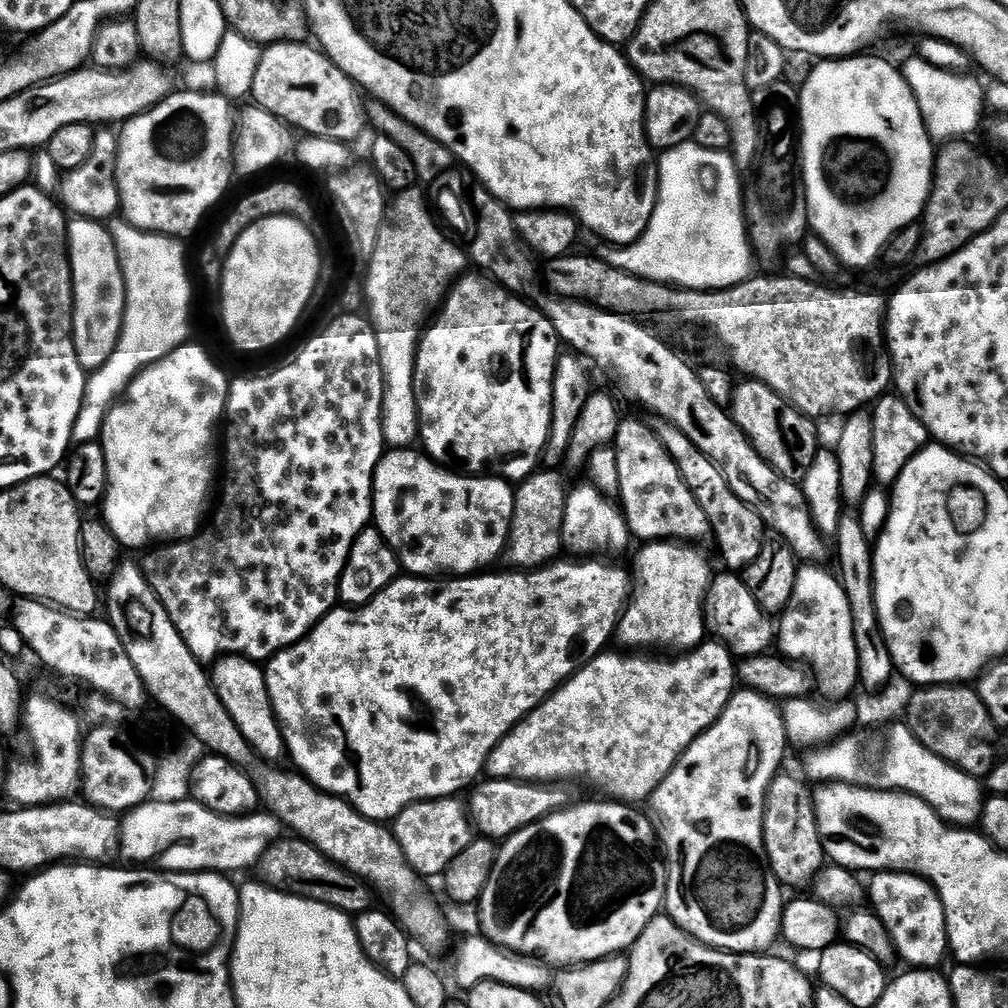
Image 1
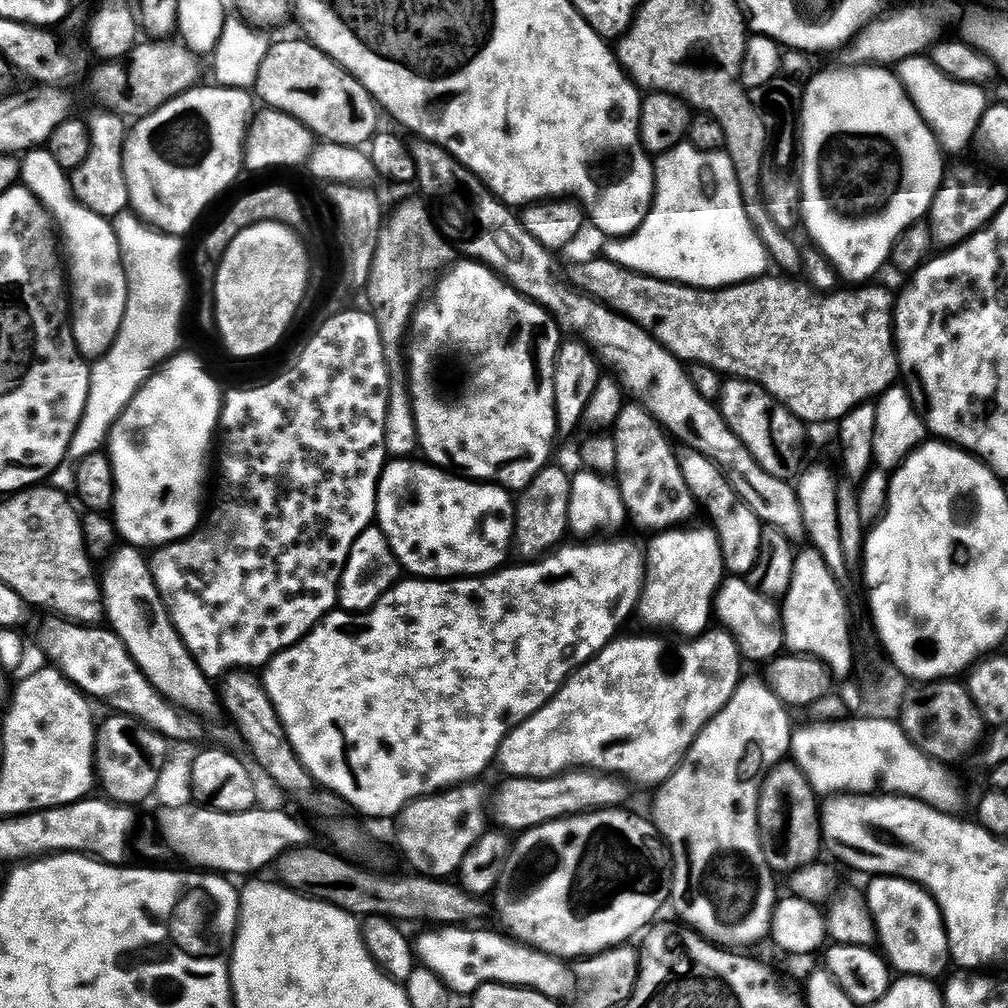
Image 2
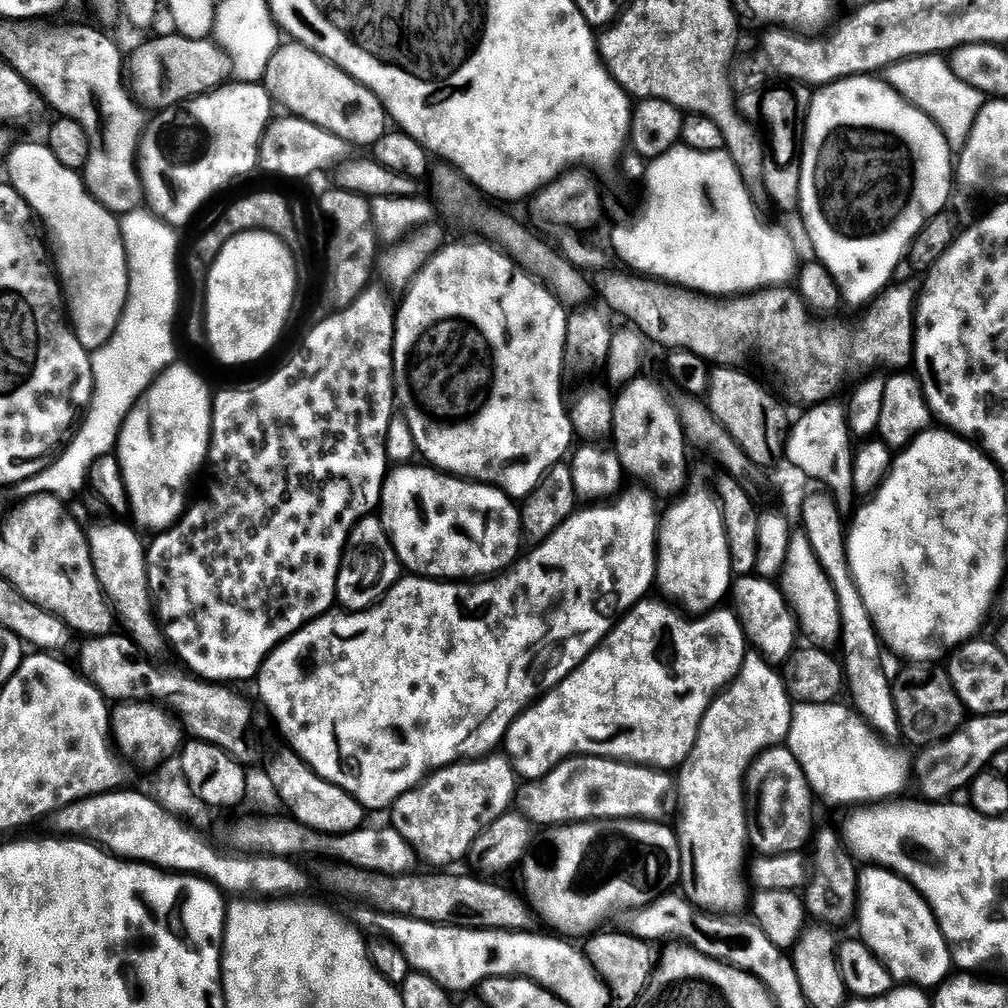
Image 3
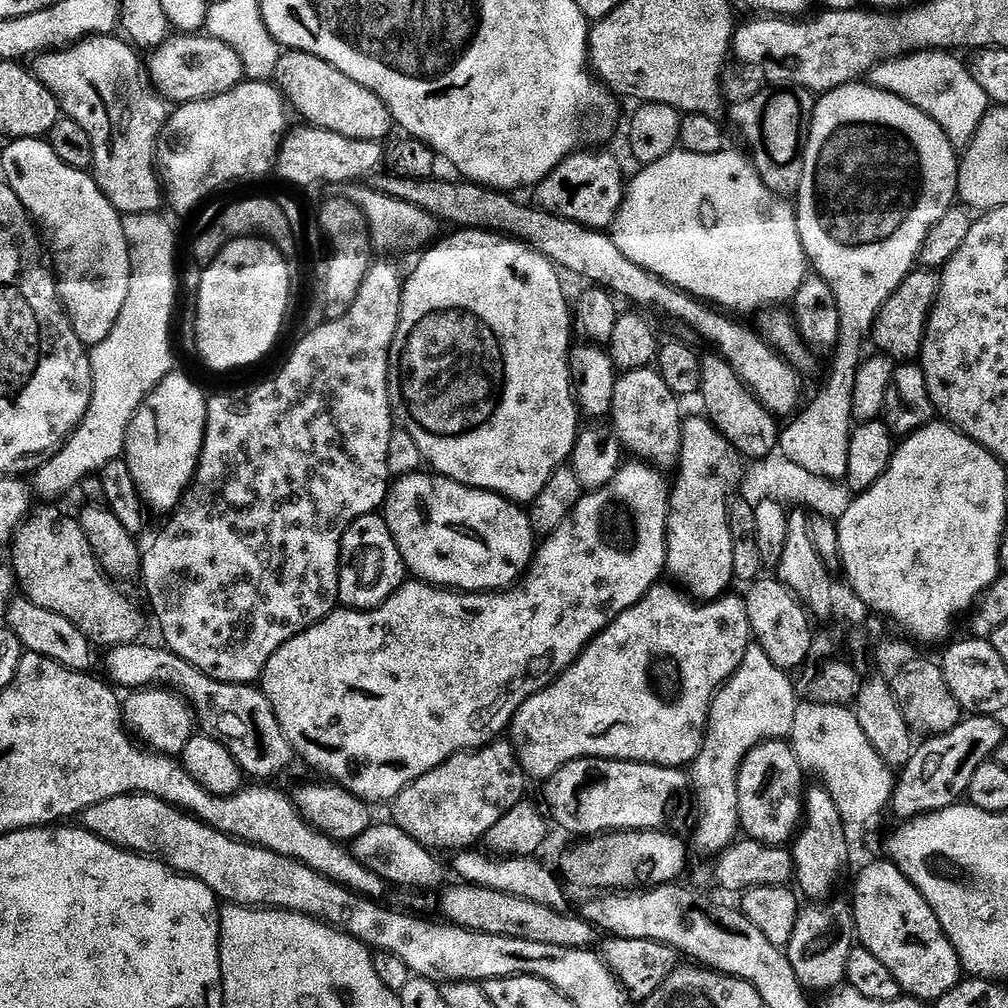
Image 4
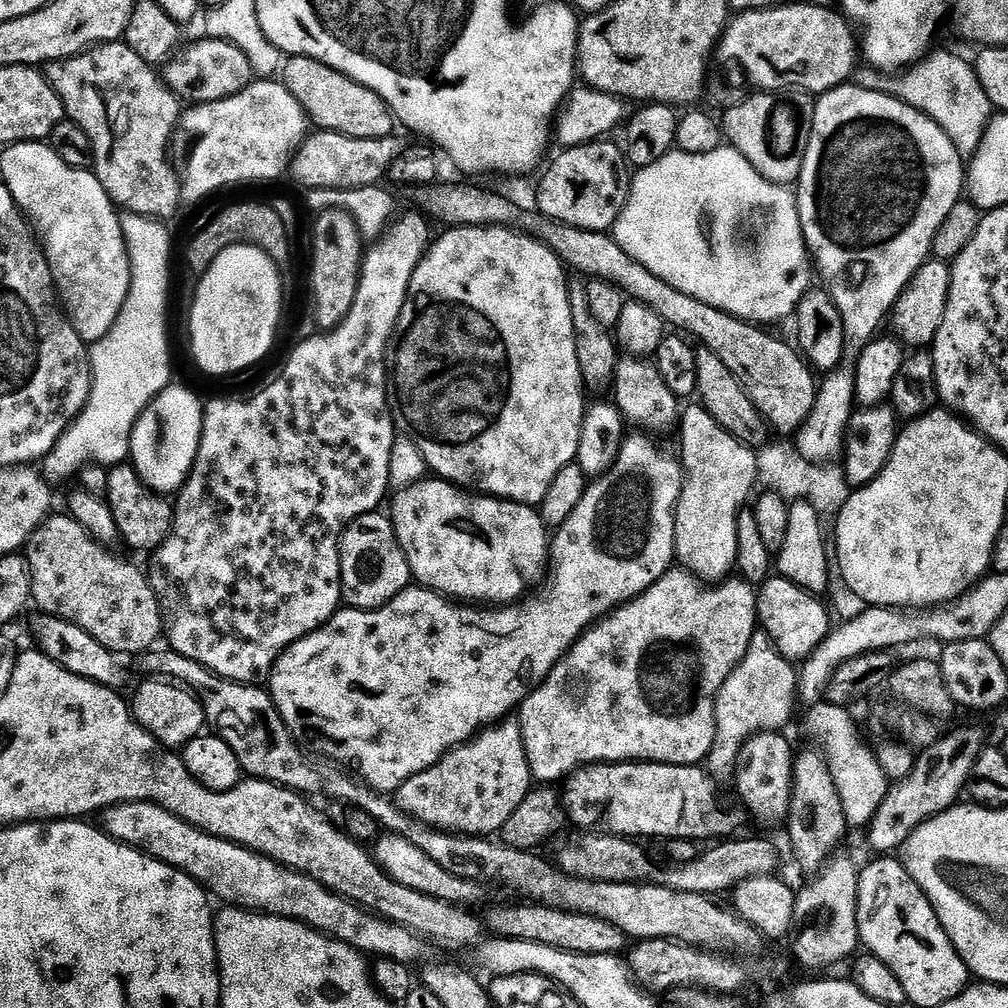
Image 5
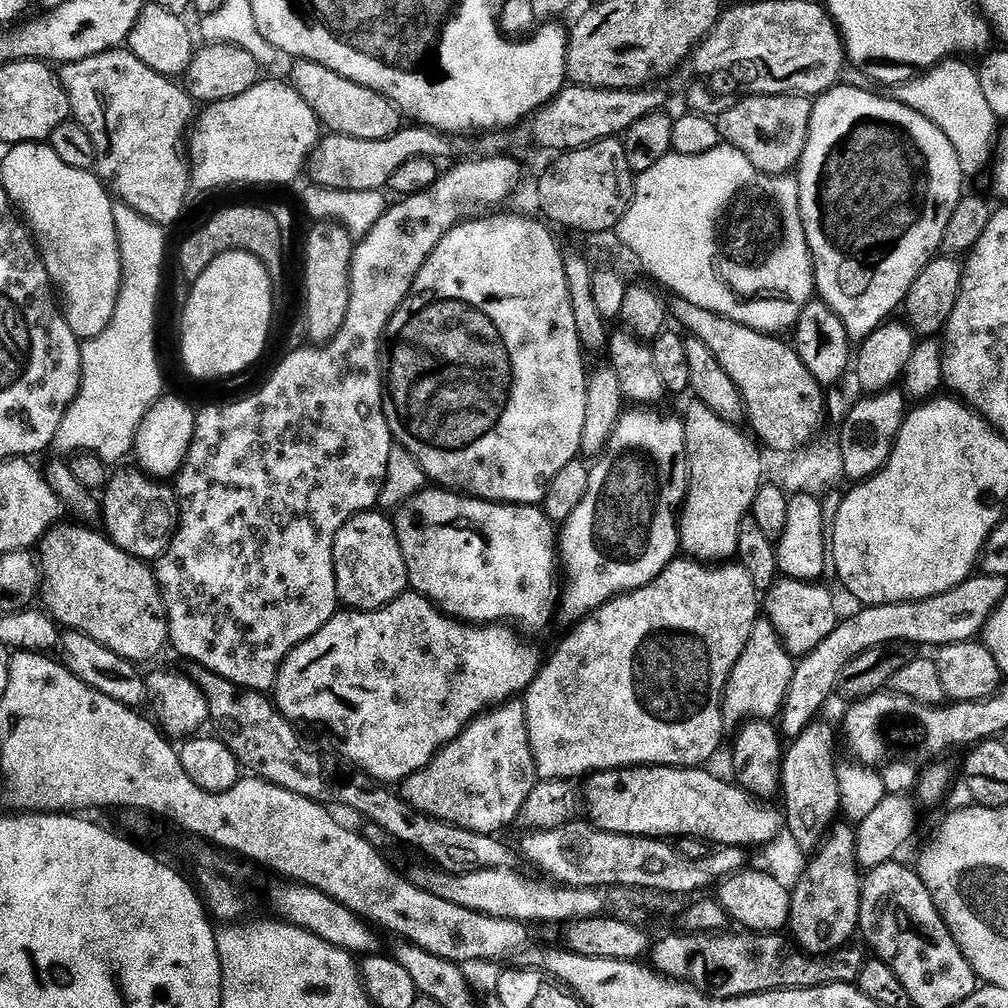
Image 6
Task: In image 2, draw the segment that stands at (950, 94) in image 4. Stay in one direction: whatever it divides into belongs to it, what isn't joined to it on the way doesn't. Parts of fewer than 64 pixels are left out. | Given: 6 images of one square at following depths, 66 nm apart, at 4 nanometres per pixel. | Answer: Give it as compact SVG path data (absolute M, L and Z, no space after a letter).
M927 55L911 56L898 65L900 85L912 100L912 105L919 110L920 116L932 133L940 141L945 153L964 152L973 147L976 131L980 128L980 120L984 111L990 106L990 99L979 84L963 84L938 70Z

